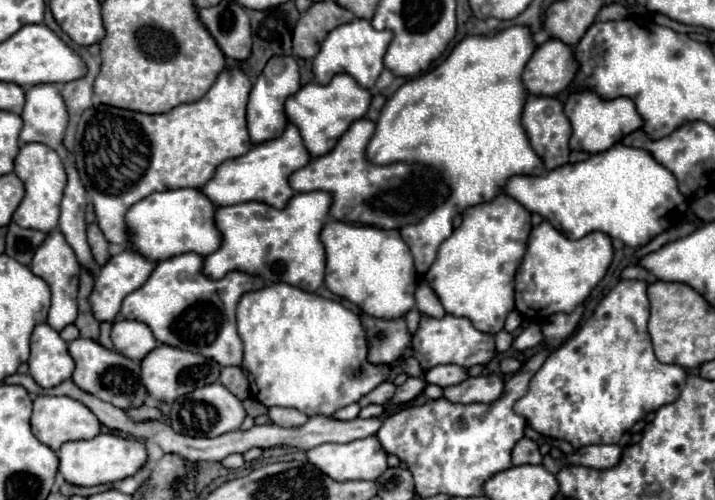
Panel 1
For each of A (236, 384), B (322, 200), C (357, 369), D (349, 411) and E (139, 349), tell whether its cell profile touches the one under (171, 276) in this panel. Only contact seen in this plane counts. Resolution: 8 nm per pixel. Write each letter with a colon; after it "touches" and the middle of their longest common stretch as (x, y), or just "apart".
A: touches (230, 365)
B: touches (239, 271)
C: touches (236, 321)
D: apart
E: touches (143, 323)

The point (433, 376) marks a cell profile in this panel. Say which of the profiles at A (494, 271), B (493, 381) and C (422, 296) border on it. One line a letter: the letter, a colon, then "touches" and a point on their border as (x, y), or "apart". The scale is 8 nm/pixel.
A: apart
B: touches (456, 383)
C: apart

